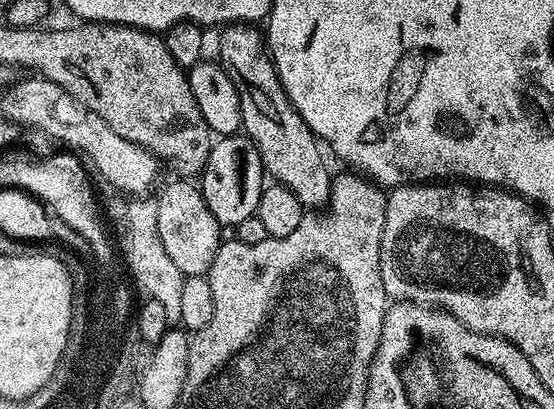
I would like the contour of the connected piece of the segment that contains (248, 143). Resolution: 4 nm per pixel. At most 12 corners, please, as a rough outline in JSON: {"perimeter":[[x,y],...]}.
{"perimeter":[[219,137],[198,187],[221,226],[256,215],[266,187],[256,143]]}

